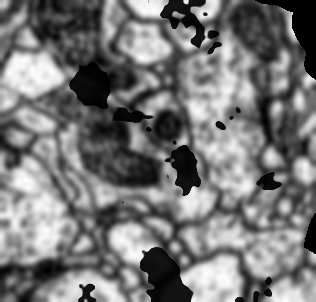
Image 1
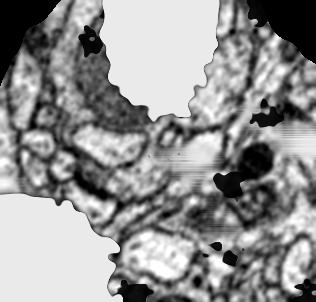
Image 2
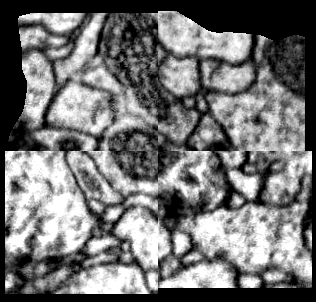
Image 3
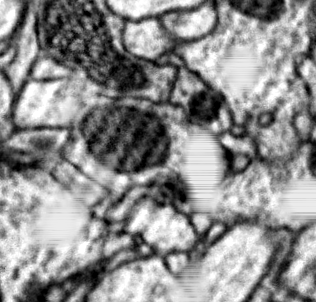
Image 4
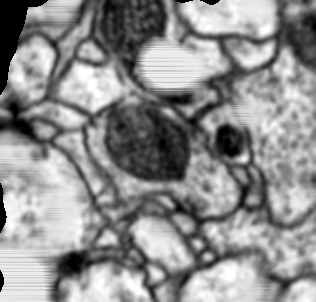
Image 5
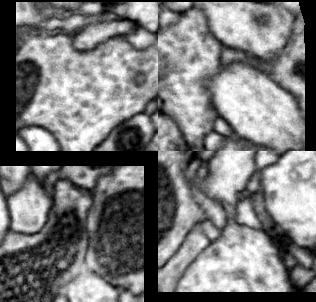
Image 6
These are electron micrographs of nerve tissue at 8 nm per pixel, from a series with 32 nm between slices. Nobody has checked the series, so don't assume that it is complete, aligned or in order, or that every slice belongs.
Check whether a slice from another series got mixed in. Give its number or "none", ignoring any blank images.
2

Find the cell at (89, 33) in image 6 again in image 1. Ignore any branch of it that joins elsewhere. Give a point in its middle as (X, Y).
(275, 110)

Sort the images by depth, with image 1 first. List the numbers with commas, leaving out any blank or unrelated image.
1, 5, 6, 4, 3

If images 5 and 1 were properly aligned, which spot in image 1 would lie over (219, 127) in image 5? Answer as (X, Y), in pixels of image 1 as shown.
(159, 111)

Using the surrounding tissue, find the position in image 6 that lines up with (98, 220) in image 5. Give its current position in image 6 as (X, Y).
(230, 229)

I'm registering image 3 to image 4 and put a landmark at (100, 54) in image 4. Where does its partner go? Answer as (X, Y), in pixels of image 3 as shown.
(151, 79)

